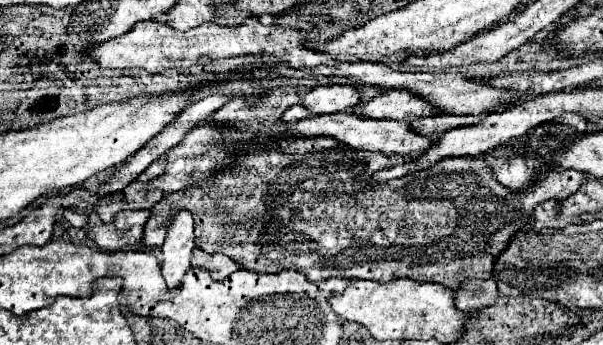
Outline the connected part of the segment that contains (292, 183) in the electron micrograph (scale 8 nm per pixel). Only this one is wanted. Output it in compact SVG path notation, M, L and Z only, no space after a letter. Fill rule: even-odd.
M283 137L269 149L257 147L255 151L255 147L251 147L241 153L229 171L215 175L215 179L185 187L183 191L171 195L163 195L163 199L151 209L151 217L145 223L143 243L147 247L161 245L175 213L179 209L189 209L195 217L197 247L201 247L205 253L229 255L243 269L259 273L279 273L283 269L293 269L311 281L345 277L387 283L397 277L409 277L415 281L433 281L455 289L465 279L489 279L495 257L507 247L509 239L517 231L531 227L533 209L547 199L565 199L583 183L583 175L575 169L565 169L563 173L551 171L537 185L515 193L499 185L483 159L473 157L447 157L429 169L409 173L401 179L391 179L375 187L353 183L359 175L367 177L377 169L379 153L357 151L331 137ZM293 209L301 211L299 223L289 221L289 213Z

